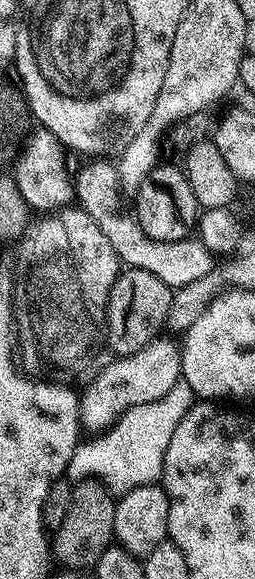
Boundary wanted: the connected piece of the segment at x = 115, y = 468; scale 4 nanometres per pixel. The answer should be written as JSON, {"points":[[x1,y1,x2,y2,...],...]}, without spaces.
{"points":[[178,381,163,398,132,407,97,438,78,443,66,468,66,477,73,482,90,478,102,479,109,491,122,496,141,485,156,483,162,474,167,445,187,410,195,403,193,391,185,381]]}

